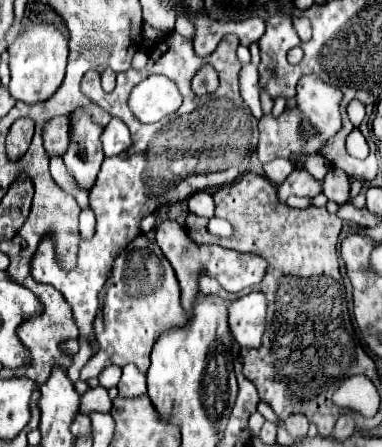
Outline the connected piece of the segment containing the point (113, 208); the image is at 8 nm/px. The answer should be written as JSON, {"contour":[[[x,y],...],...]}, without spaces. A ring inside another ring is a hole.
{"contour":[[[169,33],[165,39],[155,41],[149,49],[149,69],[129,69],[117,75],[117,87],[113,93],[105,93],[101,89],[101,73],[87,71],[81,83],[81,91],[87,97],[95,97],[95,103],[109,111],[113,117],[119,117],[131,131],[133,145],[117,157],[106,157],[93,187],[89,193],[89,204],[97,215],[95,235],[91,239],[79,241],[77,265],[71,271],[65,271],[57,263],[55,241],[53,235],[47,233],[37,247],[37,253],[31,259],[31,277],[37,283],[49,283],[63,293],[67,303],[73,307],[73,317],[79,323],[81,337],[93,345],[95,329],[93,321],[99,311],[99,291],[103,289],[113,259],[123,251],[123,247],[141,235],[139,221],[151,215],[159,205],[173,205],[177,197],[191,197],[197,191],[223,187],[241,177],[251,161],[251,155],[257,147],[257,119],[247,111],[241,95],[239,95],[239,71],[241,61],[237,59],[239,39],[235,35],[223,37],[219,47],[209,57],[195,57],[193,43],[187,37],[177,33]],[[211,65],[217,73],[221,73],[221,85],[217,93],[209,97],[197,97],[191,91],[191,79],[199,67]],[[159,73],[177,83],[183,105],[177,113],[167,119],[143,125],[139,123],[127,107],[127,99],[131,89],[143,81],[145,77]]]}

